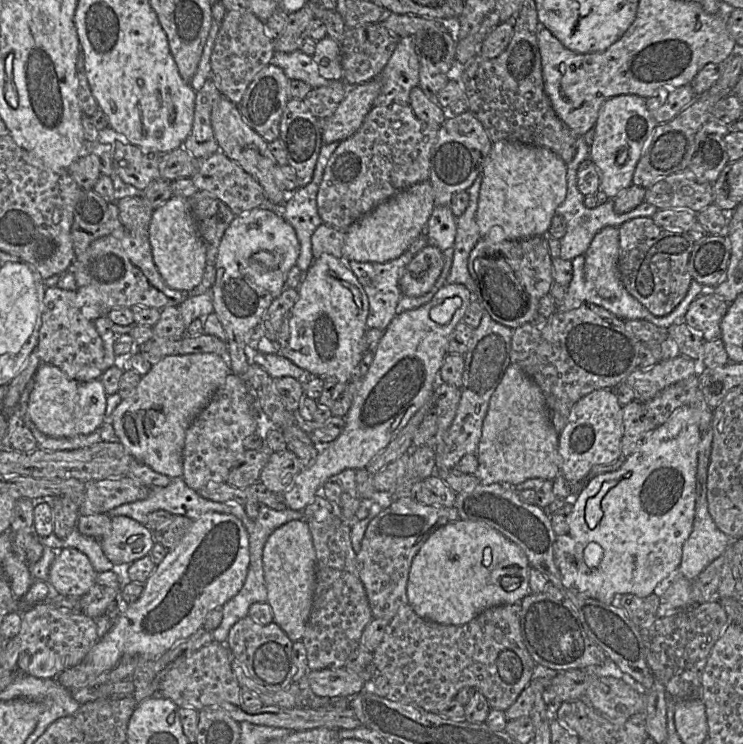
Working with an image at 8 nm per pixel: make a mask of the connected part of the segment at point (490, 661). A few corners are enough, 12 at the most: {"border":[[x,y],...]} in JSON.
{"border":[[520,602],[463,625],[407,603],[372,652],[385,696],[427,712],[463,687],[505,711],[536,663]]}

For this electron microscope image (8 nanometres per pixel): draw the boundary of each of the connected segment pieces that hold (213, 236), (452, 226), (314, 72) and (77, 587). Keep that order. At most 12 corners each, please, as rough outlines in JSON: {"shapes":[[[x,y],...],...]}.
{"shapes":[[[209,192],[187,200],[215,265],[221,239],[236,216]],[[435,206],[425,232],[443,253],[454,246],[457,218],[450,206]],[[300,49],[275,52],[270,63],[289,80],[312,88],[336,81],[323,78],[313,57]],[[57,552],[47,582],[55,596],[80,598],[97,574],[83,553]]]}

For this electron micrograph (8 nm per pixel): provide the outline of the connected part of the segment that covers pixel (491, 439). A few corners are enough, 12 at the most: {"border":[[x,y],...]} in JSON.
{"border":[[510,363],[490,398],[478,463],[495,483],[561,474],[538,384]]}

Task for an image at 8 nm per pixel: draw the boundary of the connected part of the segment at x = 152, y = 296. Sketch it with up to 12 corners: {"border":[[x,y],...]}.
{"border":[[125,228],[94,240],[68,270],[105,314],[162,310],[189,295],[170,288],[148,236]]}

